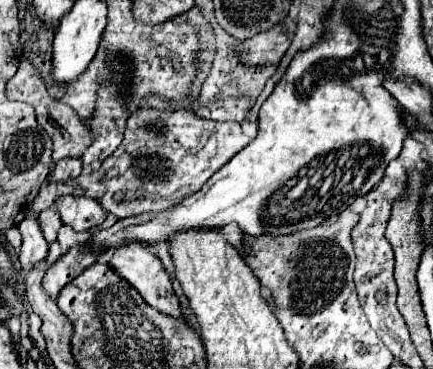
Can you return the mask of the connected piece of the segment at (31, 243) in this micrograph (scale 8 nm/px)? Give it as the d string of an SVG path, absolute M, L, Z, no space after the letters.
M37 213L27 215L21 223L19 223L21 235L23 235L23 247L21 247L21 265L23 269L29 269L35 261L43 261L47 257L49 251L49 243L43 237L43 231L37 223Z

